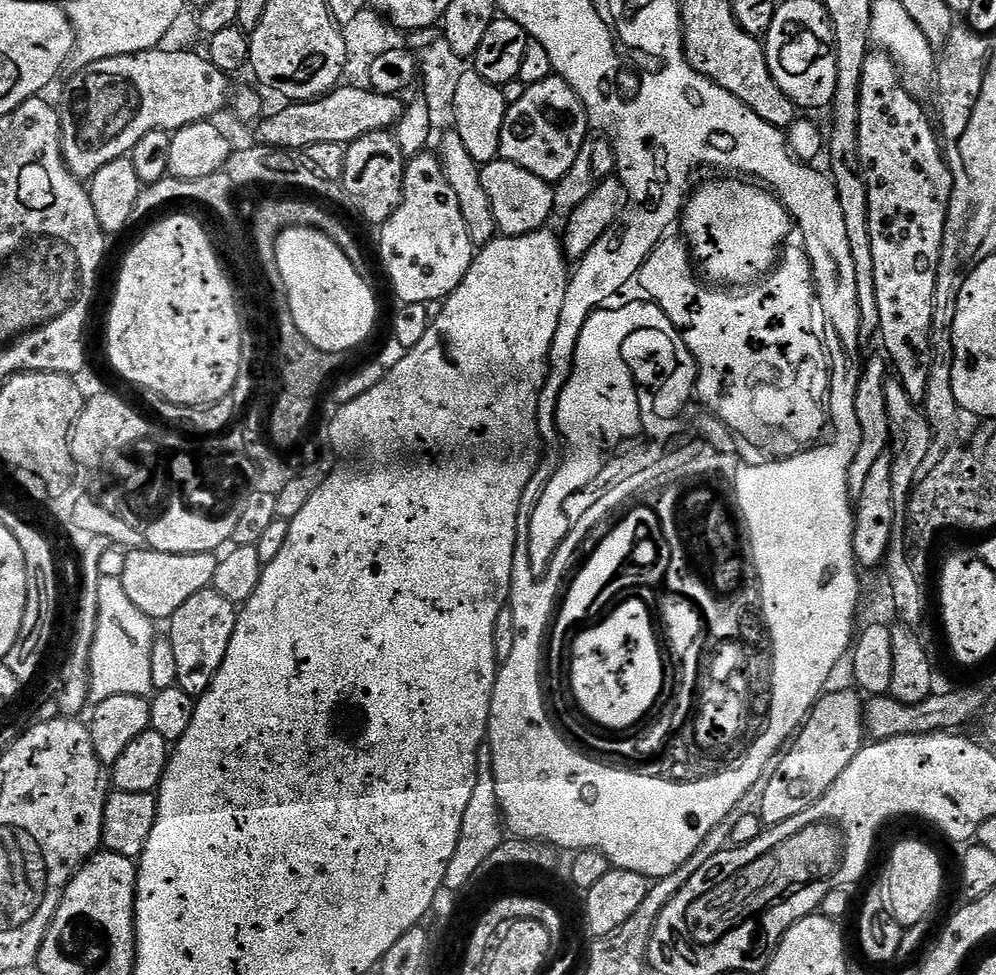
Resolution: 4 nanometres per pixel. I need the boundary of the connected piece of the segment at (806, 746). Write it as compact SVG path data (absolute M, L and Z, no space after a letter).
M855 691L831 692L821 695L816 701L812 713L796 733L790 747L779 757L780 768L771 769L768 776L770 786L762 798L758 813L765 825L786 822L811 804L817 804L826 790L834 786L834 778L838 778L838 774L842 774L842 770L854 762L854 754L858 754L866 743L861 697Z

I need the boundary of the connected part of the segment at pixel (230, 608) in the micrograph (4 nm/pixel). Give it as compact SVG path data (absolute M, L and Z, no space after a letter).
M213 587L194 594L194 598L190 598L182 606L178 606L178 610L166 624L166 628L168 628L166 635L170 646L174 646L174 659L178 666L177 688L186 690L186 694L198 698L208 689L210 682L214 682L214 674L218 674L218 666L222 666L222 658L226 658L226 646L230 646L237 615L237 605L222 598L222 594L218 594Z

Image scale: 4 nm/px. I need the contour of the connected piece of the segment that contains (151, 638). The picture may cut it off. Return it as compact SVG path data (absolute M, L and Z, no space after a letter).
M101 576L98 582L98 622L88 659L88 698L93 705L114 694L151 697L150 650L158 635L157 625L126 594L118 577Z

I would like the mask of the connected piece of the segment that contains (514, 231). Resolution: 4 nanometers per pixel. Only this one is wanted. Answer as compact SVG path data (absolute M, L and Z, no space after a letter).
M499 158L483 165L480 177L482 190L486 190L486 198L490 198L490 210L494 210L494 222L503 235L525 236L549 223L547 220L556 204L553 185L549 181L538 178L538 174L530 174L530 170L522 170L522 166L514 166L514 162Z

